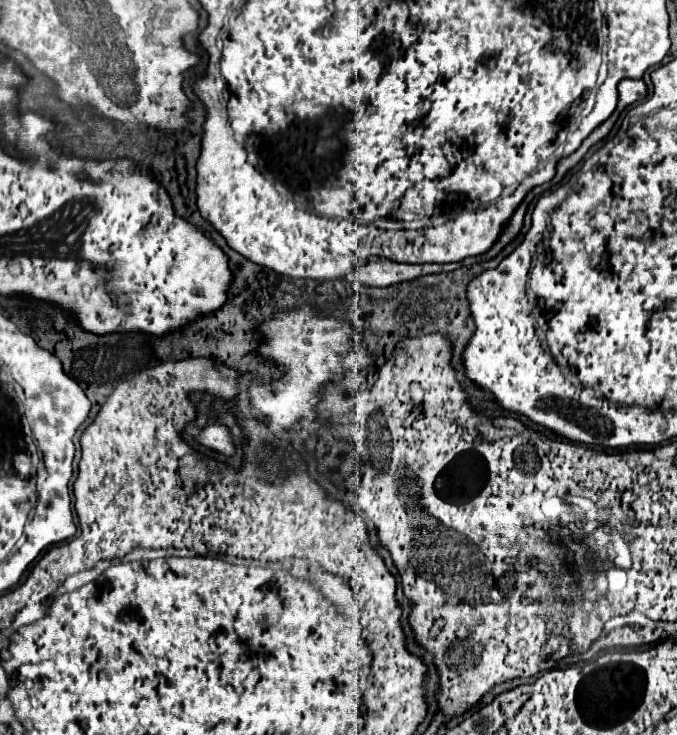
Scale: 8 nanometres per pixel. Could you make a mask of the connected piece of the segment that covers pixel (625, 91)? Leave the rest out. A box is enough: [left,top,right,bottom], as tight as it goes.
[615,80,647,114]

